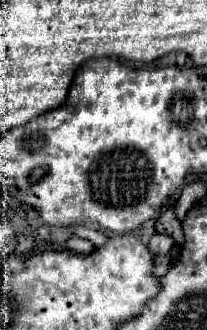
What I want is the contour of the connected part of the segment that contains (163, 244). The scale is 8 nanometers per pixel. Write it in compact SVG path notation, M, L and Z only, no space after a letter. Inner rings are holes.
M154 233L150 237L150 243L148 243L148 249L152 249L154 255L168 255L170 249L174 245L174 239L168 237L168 235L160 235L160 233Z

